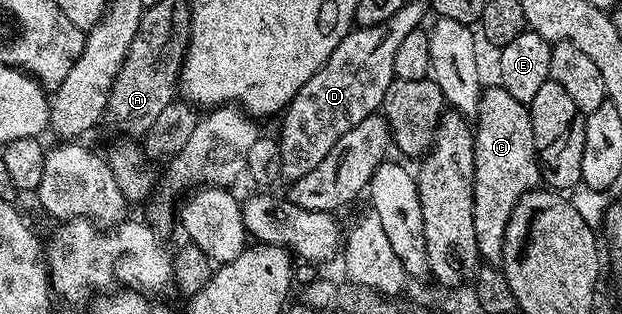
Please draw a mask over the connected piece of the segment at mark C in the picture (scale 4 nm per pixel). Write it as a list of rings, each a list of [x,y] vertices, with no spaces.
[[[501,86],[484,87],[483,97],[479,99],[479,114],[477,121],[474,123],[473,131],[475,134],[475,177],[473,178],[473,231],[477,233],[477,250],[479,251],[480,261],[486,262],[488,265],[498,265],[503,259],[503,247],[505,246],[505,232],[509,226],[509,218],[513,214],[513,210],[517,206],[517,202],[527,192],[531,192],[541,184],[541,173],[539,170],[539,162],[535,154],[535,143],[533,142],[533,122],[531,121],[530,107],[521,102],[517,102],[517,98],[513,98],[513,94],[509,94],[509,90],[505,90]]]

